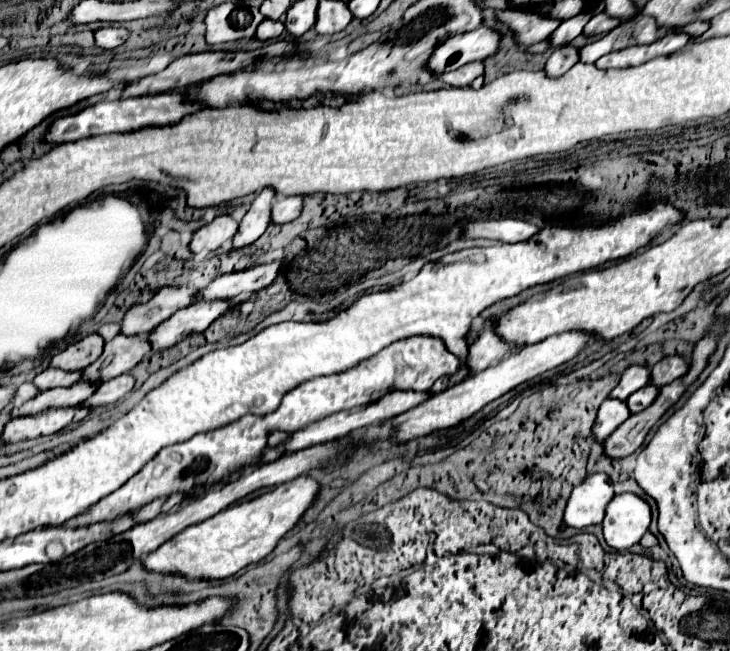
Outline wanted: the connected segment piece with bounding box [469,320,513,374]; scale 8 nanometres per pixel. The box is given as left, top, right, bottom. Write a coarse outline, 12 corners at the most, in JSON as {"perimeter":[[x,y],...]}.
{"perimeter":[[491,322],[469,346],[471,374],[513,352],[491,334]]}

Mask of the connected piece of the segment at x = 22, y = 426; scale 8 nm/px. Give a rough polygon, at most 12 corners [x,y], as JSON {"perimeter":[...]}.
{"perimeter":[[47,408],[17,416],[3,442],[55,434],[91,408]]}

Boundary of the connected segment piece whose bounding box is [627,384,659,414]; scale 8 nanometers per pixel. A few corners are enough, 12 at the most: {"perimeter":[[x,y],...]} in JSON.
{"perimeter":[[647,384],[627,400],[629,410],[645,410],[655,402],[659,388]]}

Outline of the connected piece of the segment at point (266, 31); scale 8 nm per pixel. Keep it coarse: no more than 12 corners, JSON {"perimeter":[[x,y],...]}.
{"perimeter":[[263,20],[257,38],[273,40],[283,34],[281,20]]}

